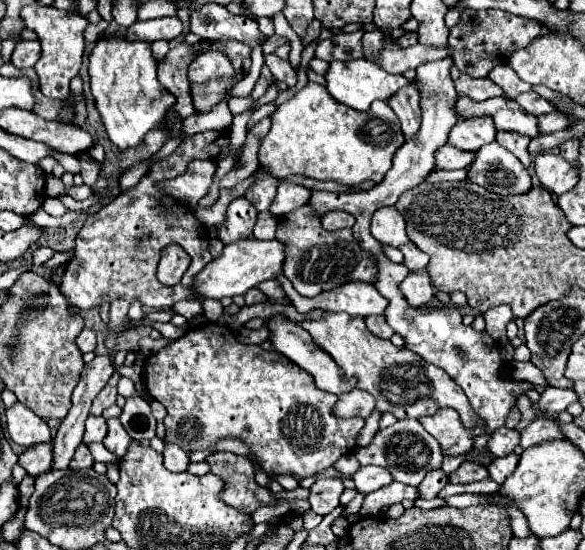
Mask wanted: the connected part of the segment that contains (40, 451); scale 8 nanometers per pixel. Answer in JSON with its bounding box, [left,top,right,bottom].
[19,445,53,477]

